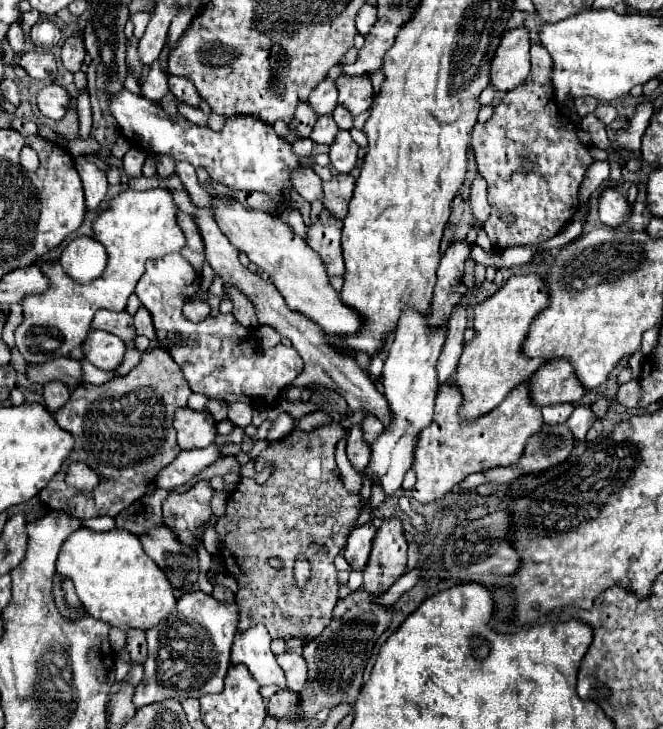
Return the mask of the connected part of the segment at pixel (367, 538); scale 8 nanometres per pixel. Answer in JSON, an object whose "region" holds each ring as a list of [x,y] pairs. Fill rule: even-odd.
{"region":[[[371,523],[361,525],[361,527],[357,527],[357,529],[353,529],[349,533],[343,557],[347,559],[347,563],[351,565],[351,569],[361,571],[367,565],[373,537],[375,537],[375,527]]]}

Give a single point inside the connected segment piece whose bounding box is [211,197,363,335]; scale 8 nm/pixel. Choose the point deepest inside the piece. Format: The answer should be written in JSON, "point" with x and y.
{"point":[298,273]}

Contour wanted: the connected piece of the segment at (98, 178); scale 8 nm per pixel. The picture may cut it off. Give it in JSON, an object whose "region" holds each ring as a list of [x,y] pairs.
{"region":[[[83,155],[75,157],[73,161],[75,161],[75,169],[79,171],[79,177],[83,181],[87,209],[97,211],[107,193],[107,177],[95,167],[95,163],[87,161]]]}

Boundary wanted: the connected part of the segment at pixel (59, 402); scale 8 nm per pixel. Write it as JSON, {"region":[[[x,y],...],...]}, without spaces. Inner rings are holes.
{"region":[[[53,381],[53,383],[45,385],[43,405],[47,407],[49,413],[55,413],[59,407],[63,407],[63,403],[67,403],[67,399],[69,399],[69,389],[63,383]]]}

